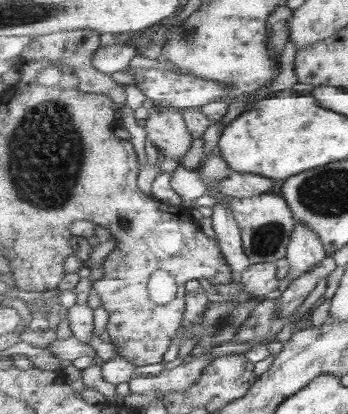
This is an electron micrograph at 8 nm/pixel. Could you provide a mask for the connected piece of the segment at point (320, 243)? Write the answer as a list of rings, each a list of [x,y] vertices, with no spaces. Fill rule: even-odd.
[[[297,221],[287,257],[291,265],[289,271],[291,283],[325,261],[327,254],[327,246],[320,235],[310,225]]]

